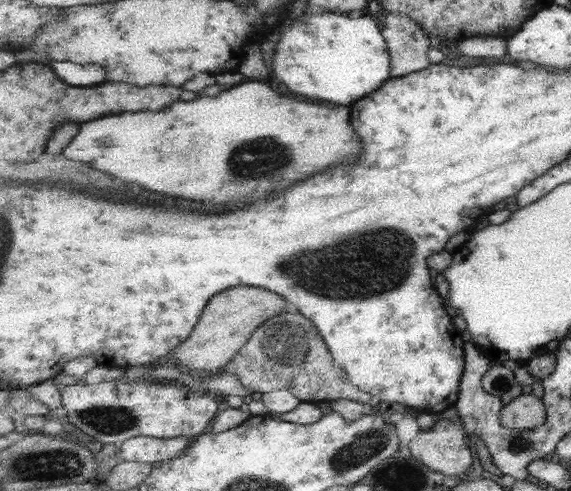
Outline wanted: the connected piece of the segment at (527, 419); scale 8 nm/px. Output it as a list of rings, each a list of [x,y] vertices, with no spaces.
[[[521,393],[501,407],[500,419],[510,430],[530,430],[541,427],[548,420],[548,409],[543,397]]]

